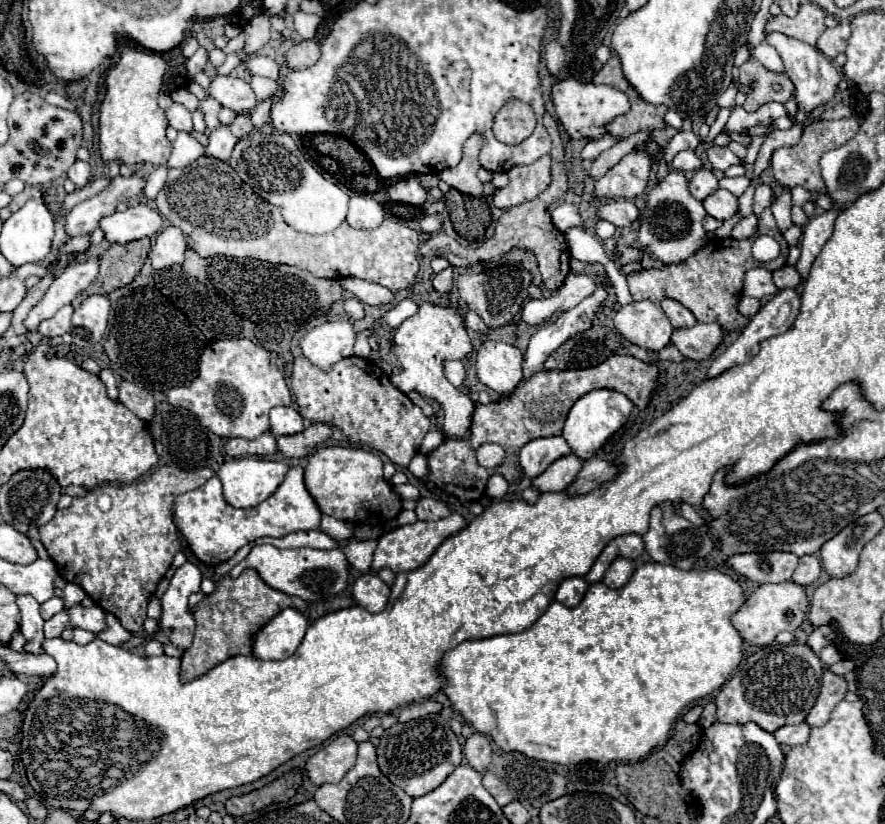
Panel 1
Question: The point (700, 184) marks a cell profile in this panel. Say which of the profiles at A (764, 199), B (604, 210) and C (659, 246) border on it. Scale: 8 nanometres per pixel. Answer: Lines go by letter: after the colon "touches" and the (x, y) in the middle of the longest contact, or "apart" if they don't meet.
A: apart
B: apart
C: touches (690, 192)

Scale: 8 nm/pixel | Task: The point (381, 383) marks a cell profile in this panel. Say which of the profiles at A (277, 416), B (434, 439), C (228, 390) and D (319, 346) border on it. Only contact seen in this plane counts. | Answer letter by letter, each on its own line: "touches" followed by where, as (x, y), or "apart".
A: touches (298, 411)
B: touches (422, 440)
C: touches (290, 390)
D: touches (322, 368)

